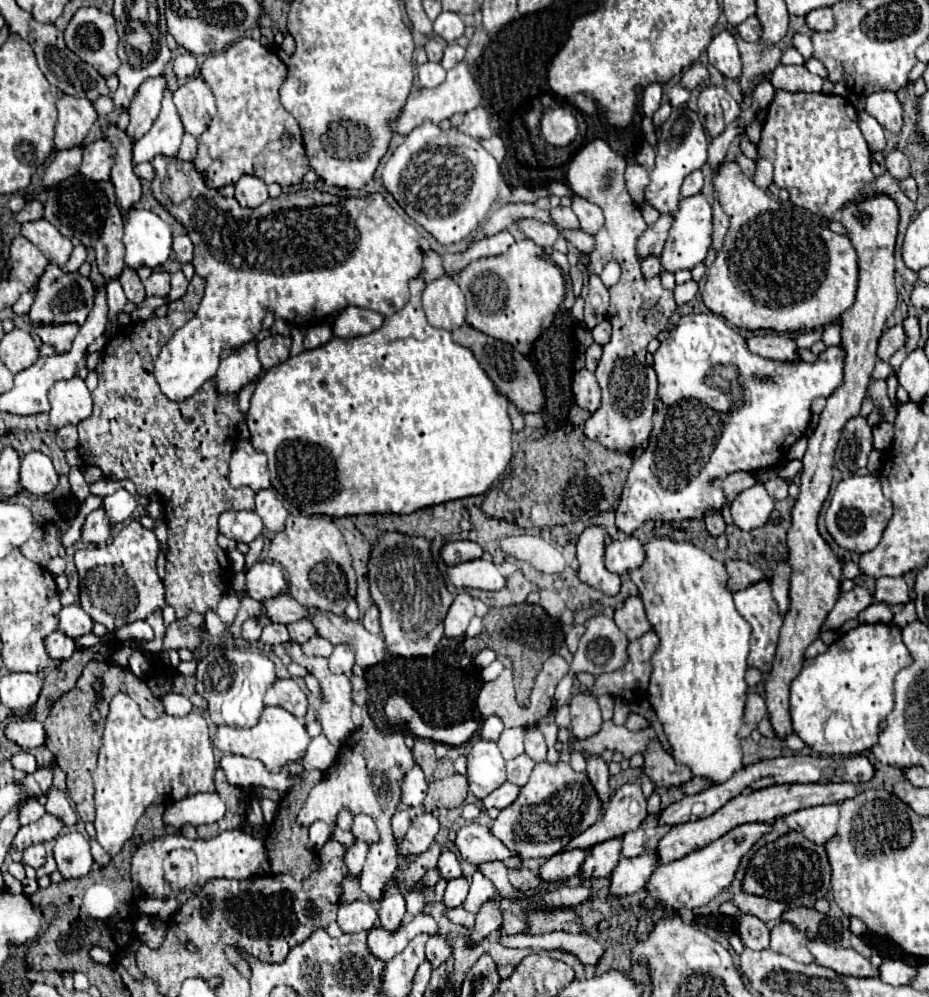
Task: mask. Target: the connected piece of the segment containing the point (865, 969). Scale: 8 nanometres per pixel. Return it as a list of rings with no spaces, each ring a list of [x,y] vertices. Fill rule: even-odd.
[[[810,941],[808,947],[812,949],[812,955],[818,965],[830,967],[840,975],[878,977],[878,967],[874,967],[866,957],[862,957],[854,949],[838,949],[822,941]]]

